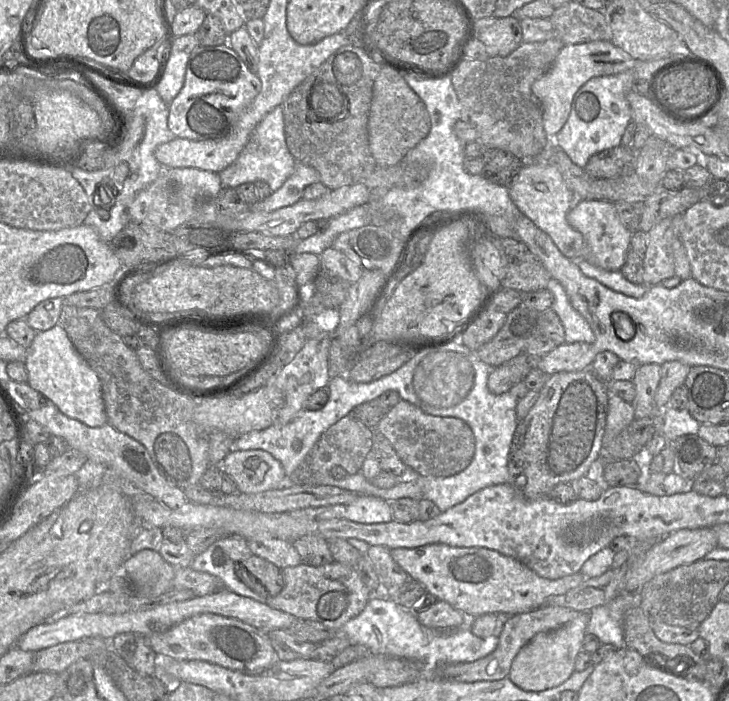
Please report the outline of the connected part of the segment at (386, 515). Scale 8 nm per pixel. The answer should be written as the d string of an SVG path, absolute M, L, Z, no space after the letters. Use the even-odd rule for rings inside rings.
M359 495L355 501L346 505L344 518L358 523L374 524L390 522L393 515L390 502L375 496Z

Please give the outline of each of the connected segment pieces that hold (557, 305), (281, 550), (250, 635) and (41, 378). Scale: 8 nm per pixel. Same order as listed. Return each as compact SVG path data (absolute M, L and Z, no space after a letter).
M550 279L547 290L554 297L551 309L559 316L565 330L565 343L577 342L593 344L596 336L586 321L571 305L563 286L555 279Z
M277 538L246 541L254 555L273 563L280 569L298 566L303 563L300 554L289 541Z
M203 613L190 617L168 631L144 637L157 653L175 660L203 660L224 668L259 674L280 660L264 632L235 618Z
M61 325L36 332L27 348L24 364L30 387L51 400L63 414L88 427L100 427L107 423L101 382Z

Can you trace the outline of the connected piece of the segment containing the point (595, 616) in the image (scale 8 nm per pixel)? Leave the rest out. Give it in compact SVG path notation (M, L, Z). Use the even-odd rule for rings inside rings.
M606 605L597 606L587 614L587 633L597 636L602 644L610 644L616 650L625 648L622 624L611 617Z

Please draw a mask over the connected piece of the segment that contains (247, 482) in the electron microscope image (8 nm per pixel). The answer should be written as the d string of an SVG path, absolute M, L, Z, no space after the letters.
M264 450L230 451L221 463L221 469L232 477L241 493L259 493L295 485L281 463Z

